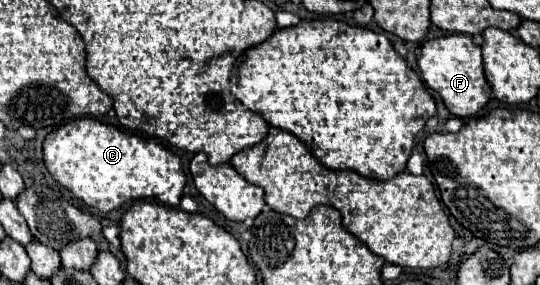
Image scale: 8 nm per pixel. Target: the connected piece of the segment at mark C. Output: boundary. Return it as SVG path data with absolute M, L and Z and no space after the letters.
M89 117L73 119L51 131L43 141L43 163L61 187L105 213L127 201L151 197L165 205L179 205L185 187L185 173L175 153L153 139L127 137L117 127Z

